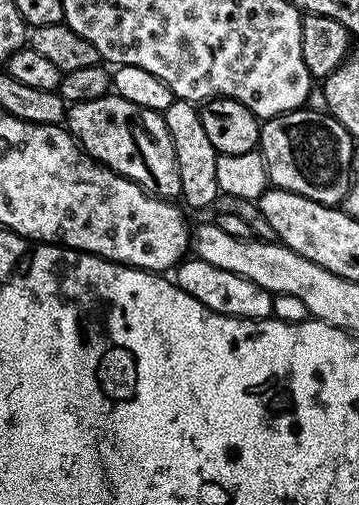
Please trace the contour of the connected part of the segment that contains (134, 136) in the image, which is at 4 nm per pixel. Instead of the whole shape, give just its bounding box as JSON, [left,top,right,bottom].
[67,93,180,201]

